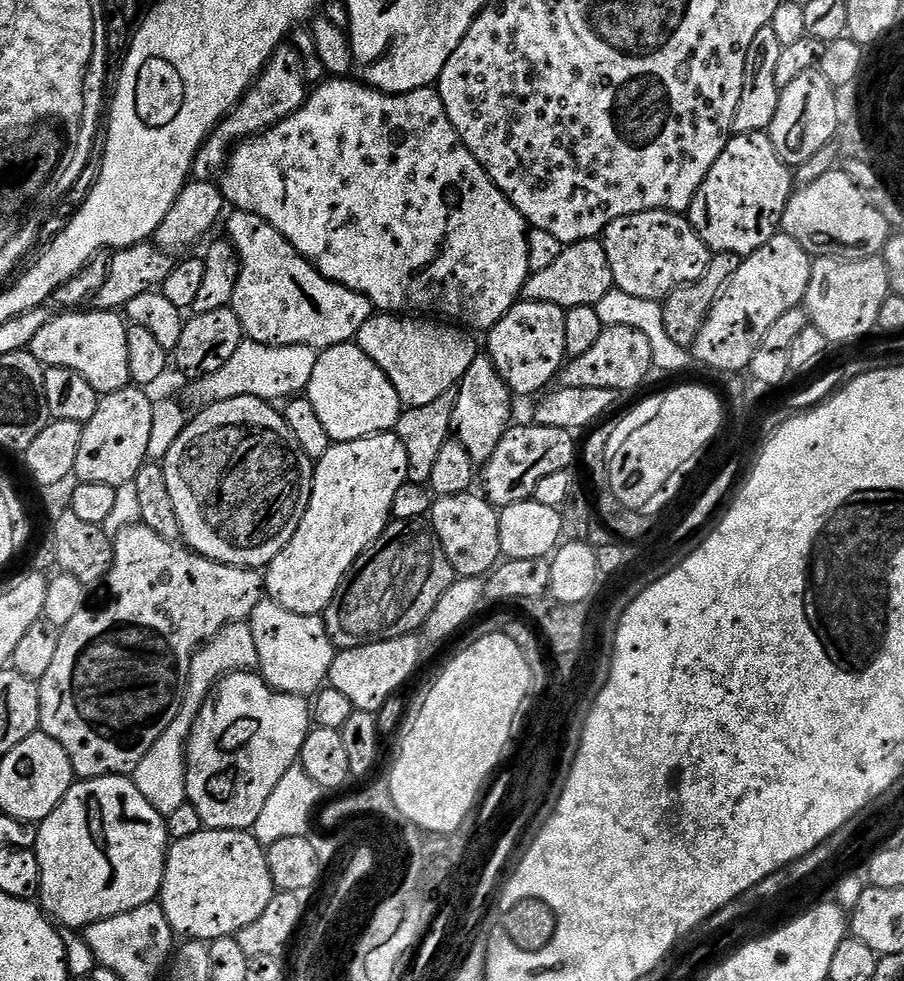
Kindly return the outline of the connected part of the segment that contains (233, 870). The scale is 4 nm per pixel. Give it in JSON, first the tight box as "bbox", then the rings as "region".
{"bbox":[158,830,269,938],"region":[[[228,830],[215,834],[215,842],[211,856],[202,862],[196,875],[189,878],[170,880],[163,883],[158,895],[158,905],[162,909],[163,917],[166,918],[170,932],[182,935],[182,938],[204,938],[208,930],[214,932],[217,937],[229,937],[237,935],[246,927],[249,927],[258,916],[258,894],[256,885],[260,880],[268,876],[269,868],[266,858],[265,847],[259,844],[253,831]]]}

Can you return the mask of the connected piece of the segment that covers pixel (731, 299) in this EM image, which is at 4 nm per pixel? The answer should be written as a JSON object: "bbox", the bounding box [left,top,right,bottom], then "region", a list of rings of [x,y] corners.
{"bbox":[716,234,813,329],"region":[[[777,234],[770,238],[753,256],[745,256],[736,268],[737,282],[728,292],[728,300],[716,308],[716,316],[741,316],[732,320],[736,328],[758,324],[768,329],[788,310],[801,307],[804,303],[806,286],[810,286],[813,257],[792,236]]]}

